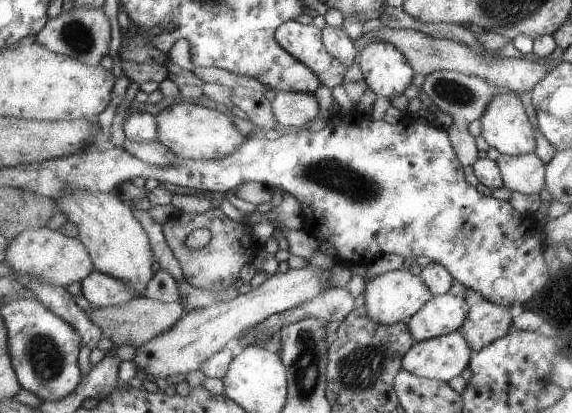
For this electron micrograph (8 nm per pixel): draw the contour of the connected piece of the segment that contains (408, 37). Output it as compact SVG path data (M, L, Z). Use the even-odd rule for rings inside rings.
M383 25L379 29L359 36L354 41L354 44L361 53L370 45L371 42L374 42L375 40L385 40L386 42L392 43L395 47L398 47L408 57L411 65L415 68L416 73L421 73L425 77L433 74L434 71L437 70L455 70L472 76L484 77L494 84L511 89L511 91L515 90L516 92L526 92L533 90L539 81L541 81L547 74L551 73L551 71L547 73L547 63L550 61L549 59L547 62L538 65L525 61L525 59L504 58L491 51L480 52L479 50L473 49L471 46L465 45L464 43L440 37L433 37L432 35L417 31L416 29L397 29Z

